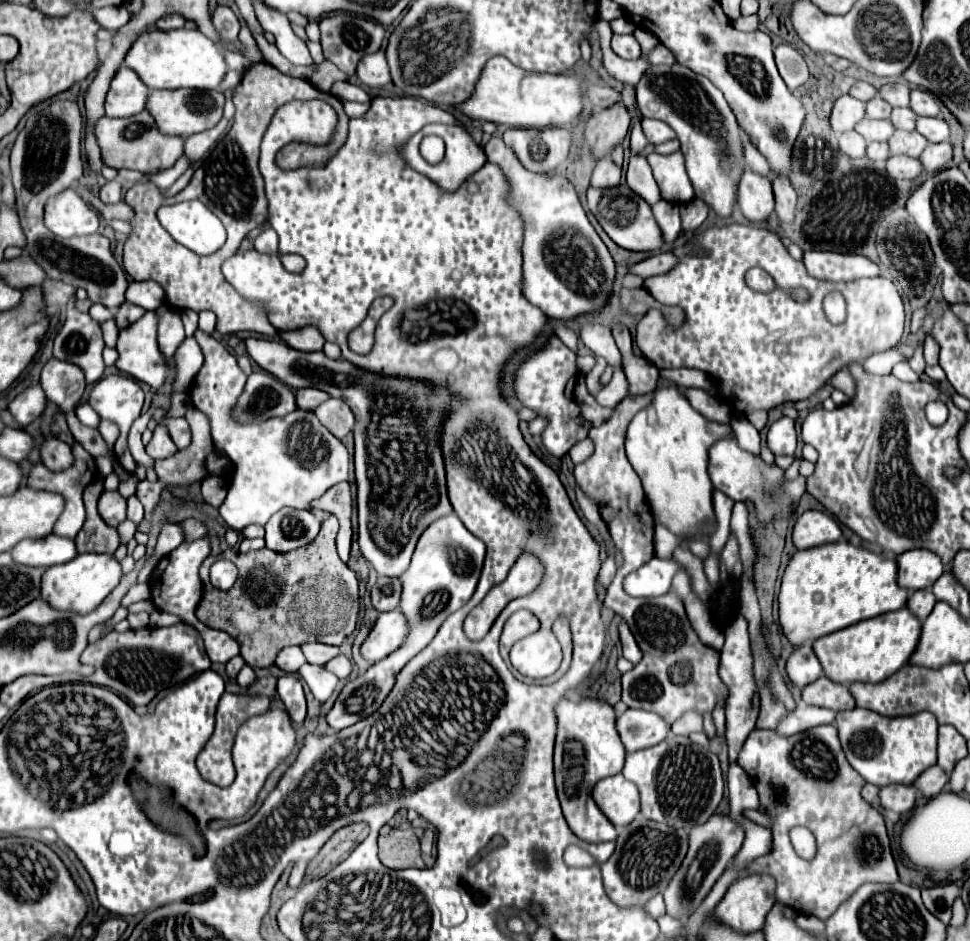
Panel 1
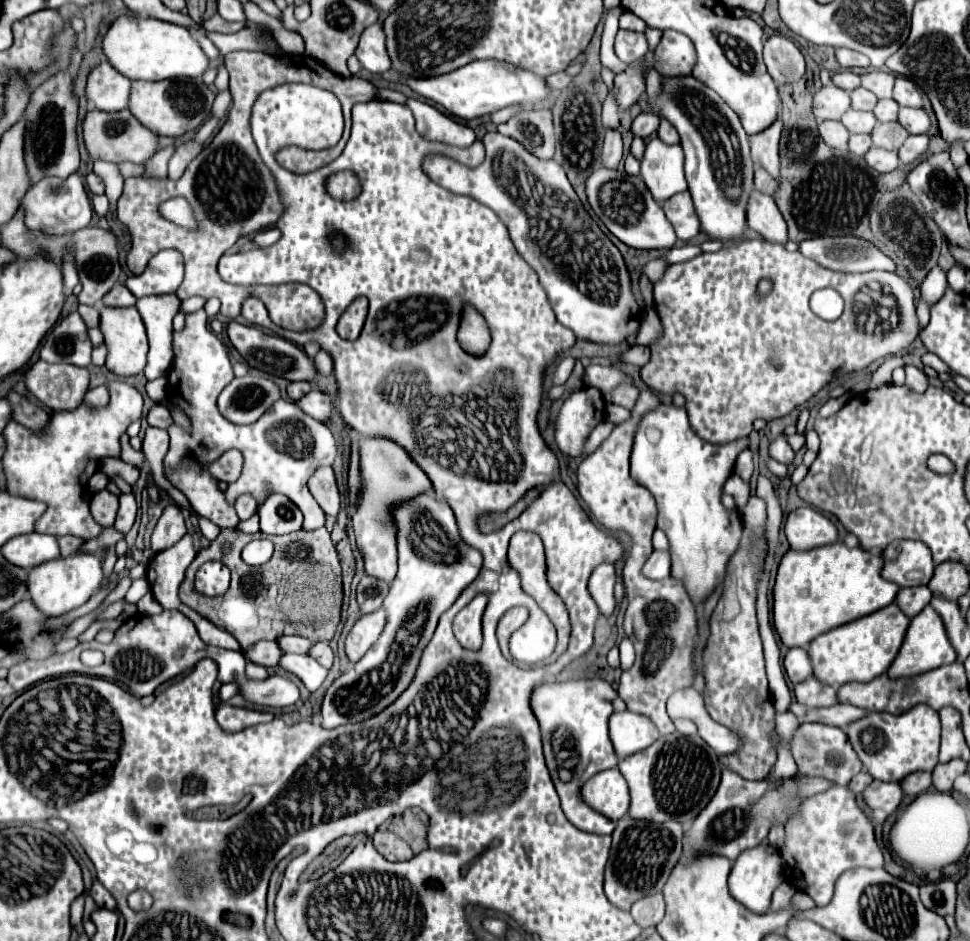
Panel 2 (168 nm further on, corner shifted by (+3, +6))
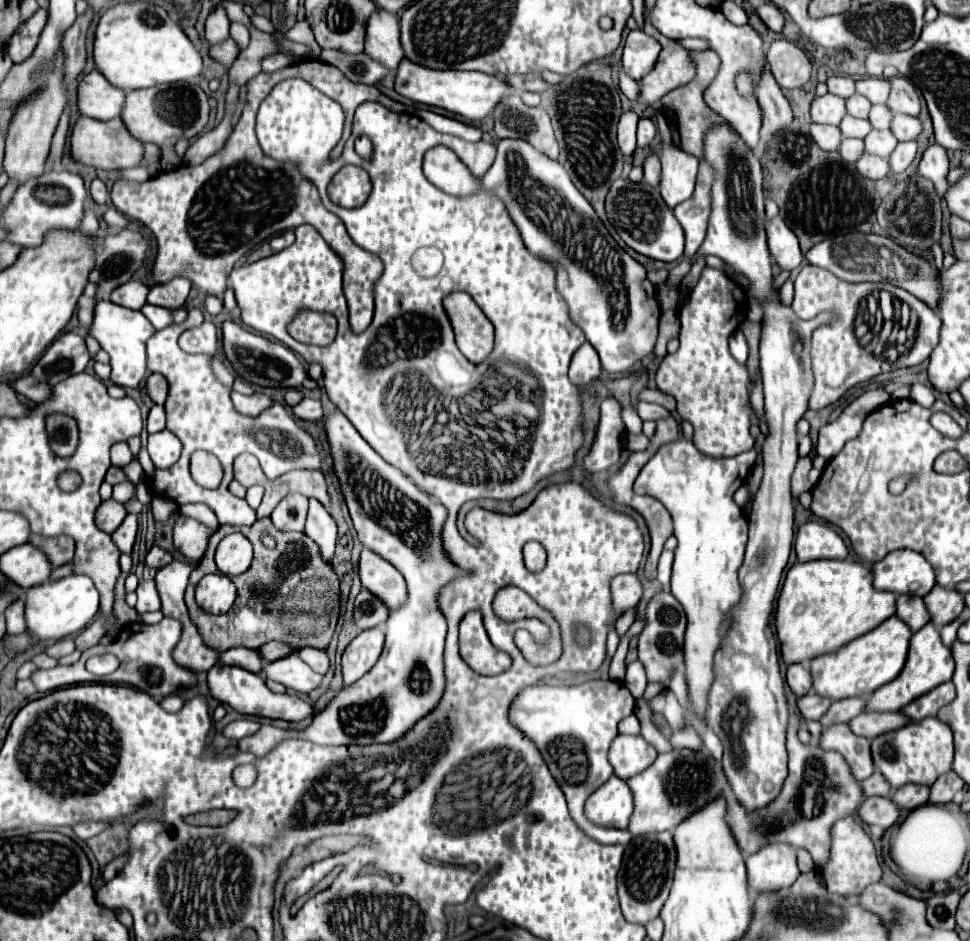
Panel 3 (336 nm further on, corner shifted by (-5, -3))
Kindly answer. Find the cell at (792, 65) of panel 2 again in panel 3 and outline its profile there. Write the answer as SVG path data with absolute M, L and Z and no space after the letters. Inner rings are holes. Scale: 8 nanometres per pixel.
M774 40L766 52L766 60L776 82L782 88L800 88L808 82L812 64L802 48L788 40Z

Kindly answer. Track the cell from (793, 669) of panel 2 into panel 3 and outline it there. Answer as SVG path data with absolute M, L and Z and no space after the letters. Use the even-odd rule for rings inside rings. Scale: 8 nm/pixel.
M792 664L786 670L786 682L796 696L804 696L812 690L812 676L804 664Z

